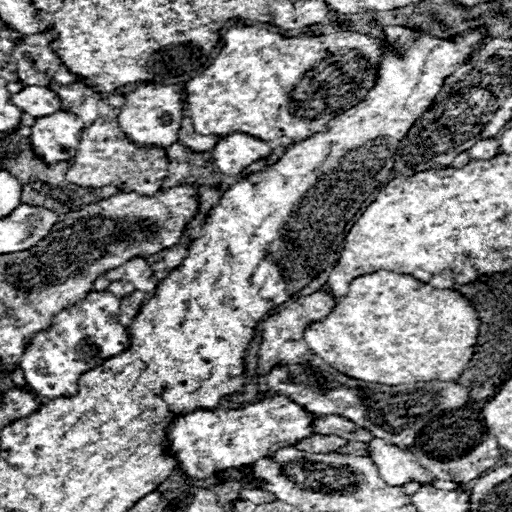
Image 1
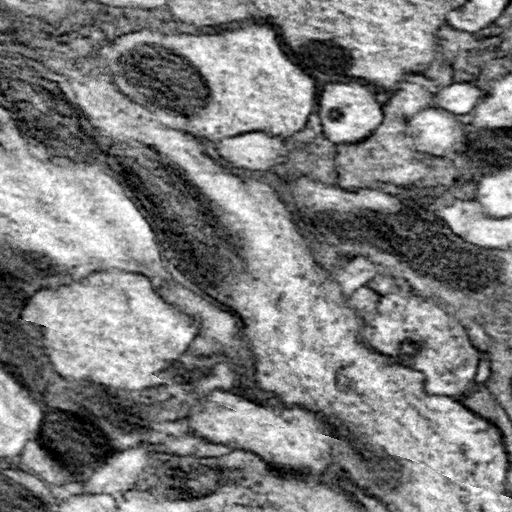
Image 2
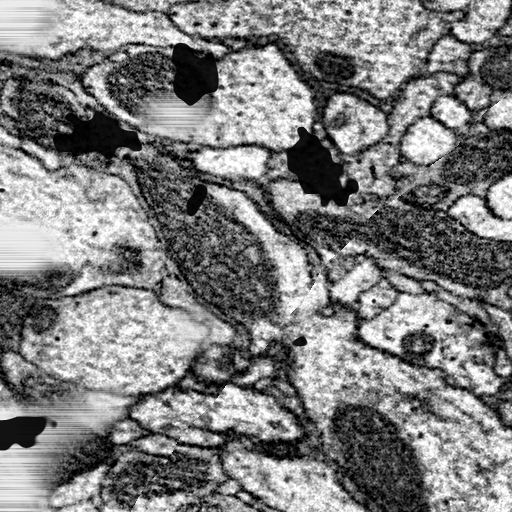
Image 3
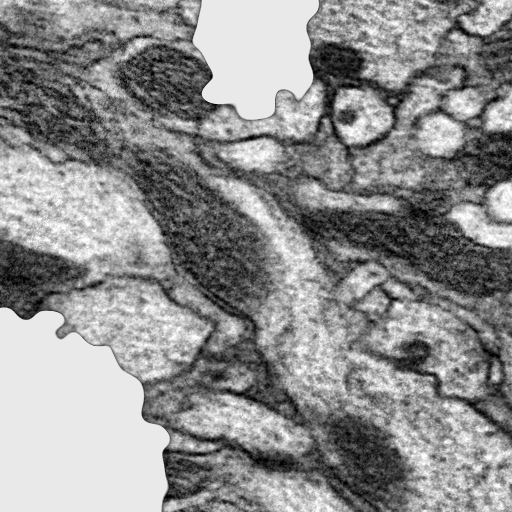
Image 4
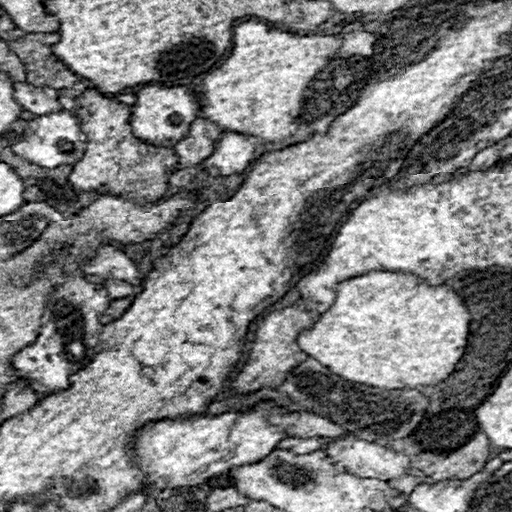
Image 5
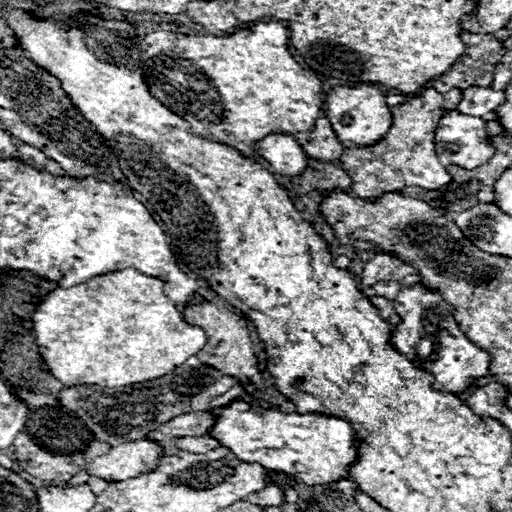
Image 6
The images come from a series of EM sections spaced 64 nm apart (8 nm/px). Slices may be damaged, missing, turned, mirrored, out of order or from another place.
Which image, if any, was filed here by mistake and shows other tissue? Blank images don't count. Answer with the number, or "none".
none

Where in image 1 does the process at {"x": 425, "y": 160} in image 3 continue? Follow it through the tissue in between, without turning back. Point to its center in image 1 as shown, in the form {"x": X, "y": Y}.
{"x": 55, "y": 138}

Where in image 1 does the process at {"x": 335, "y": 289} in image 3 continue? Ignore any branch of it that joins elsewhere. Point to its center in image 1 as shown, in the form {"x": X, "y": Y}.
{"x": 137, "y": 271}

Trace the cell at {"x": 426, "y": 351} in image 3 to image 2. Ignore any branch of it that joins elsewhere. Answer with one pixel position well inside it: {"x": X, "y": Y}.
{"x": 417, "y": 333}

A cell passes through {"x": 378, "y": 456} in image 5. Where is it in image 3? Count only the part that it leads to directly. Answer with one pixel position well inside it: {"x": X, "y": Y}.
{"x": 85, "y": 486}

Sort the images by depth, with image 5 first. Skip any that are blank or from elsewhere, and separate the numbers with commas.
5, 6, 1, 2, 4, 3

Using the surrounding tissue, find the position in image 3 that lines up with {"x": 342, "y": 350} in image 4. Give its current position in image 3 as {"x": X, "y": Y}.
{"x": 349, "y": 343}

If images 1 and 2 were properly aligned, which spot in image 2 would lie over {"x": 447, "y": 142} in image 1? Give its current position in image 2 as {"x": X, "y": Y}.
{"x": 52, "y": 139}

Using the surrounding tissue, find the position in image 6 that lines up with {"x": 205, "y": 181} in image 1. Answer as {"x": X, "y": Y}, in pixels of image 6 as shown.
{"x": 306, "y": 181}

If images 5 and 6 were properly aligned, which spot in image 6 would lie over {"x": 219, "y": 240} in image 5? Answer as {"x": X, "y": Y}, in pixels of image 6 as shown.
{"x": 283, "y": 240}

